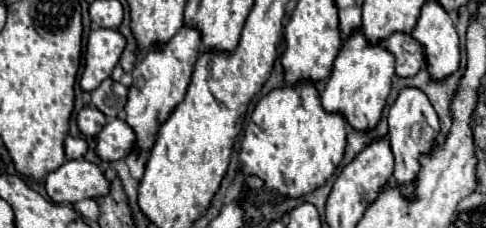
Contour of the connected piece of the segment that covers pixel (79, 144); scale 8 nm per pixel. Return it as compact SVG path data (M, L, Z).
M71 135L65 137L63 147L65 147L67 159L83 159L83 155L87 151L87 143L83 139L77 139L77 137L71 137Z

